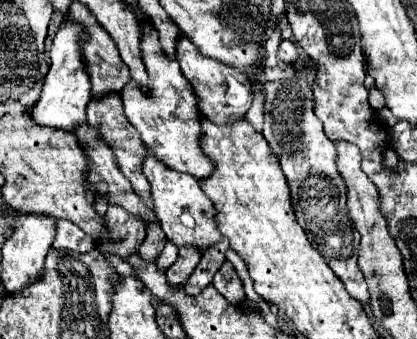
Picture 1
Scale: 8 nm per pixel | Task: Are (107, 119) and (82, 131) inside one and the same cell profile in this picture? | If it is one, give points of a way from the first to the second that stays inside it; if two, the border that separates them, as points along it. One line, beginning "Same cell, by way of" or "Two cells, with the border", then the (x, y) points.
Two cells, with the border (87, 123), (96, 130), (98, 139), (102, 140), (104, 144), (108, 145), (108, 148), (112, 149), (116, 164), (120, 172), (123, 173)

